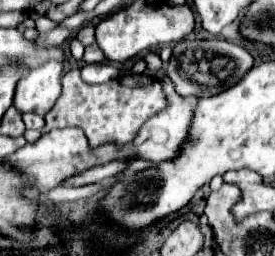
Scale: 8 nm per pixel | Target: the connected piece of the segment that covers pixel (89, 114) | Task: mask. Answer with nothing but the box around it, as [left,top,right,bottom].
[45,69,165,147]

